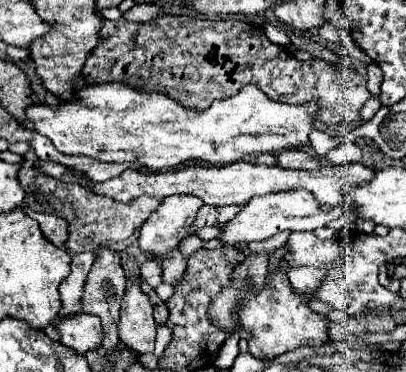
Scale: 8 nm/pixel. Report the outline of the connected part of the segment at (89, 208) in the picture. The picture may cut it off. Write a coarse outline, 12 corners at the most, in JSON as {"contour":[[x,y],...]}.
{"contour":[[31,167],[25,205],[67,221],[69,253],[131,237],[161,205],[129,205]]}

